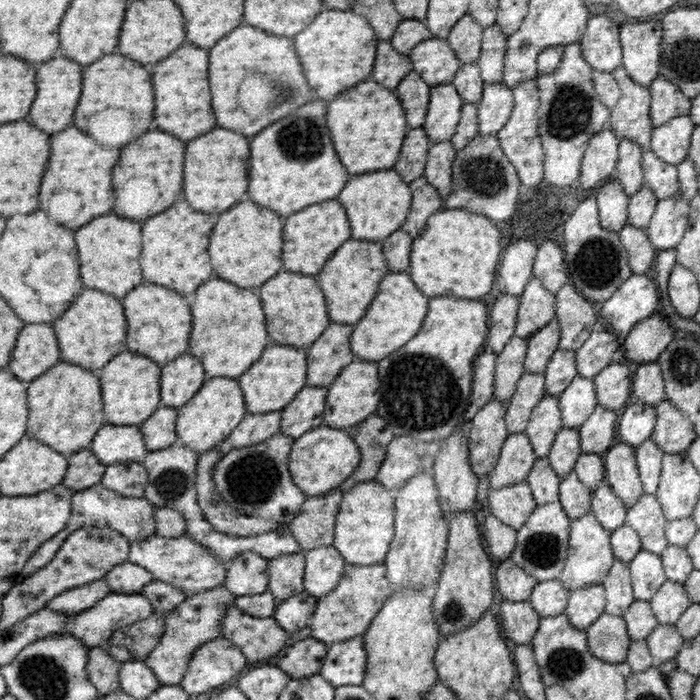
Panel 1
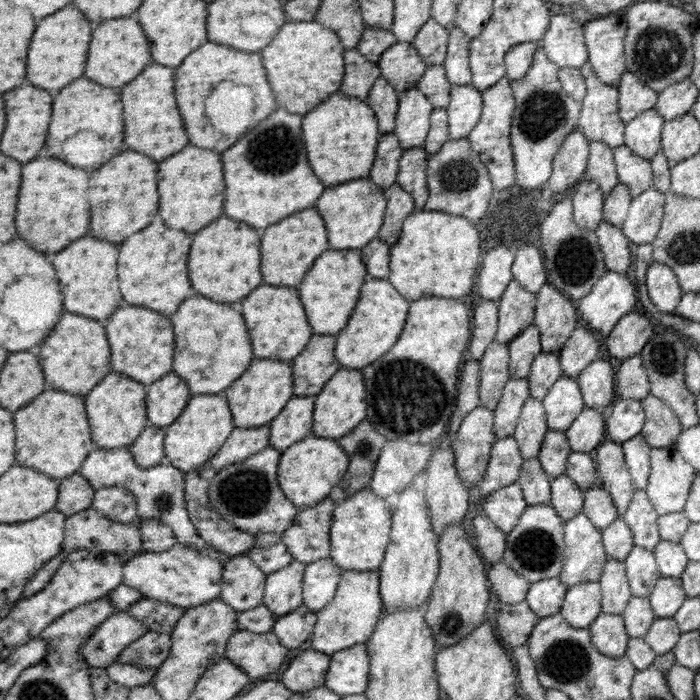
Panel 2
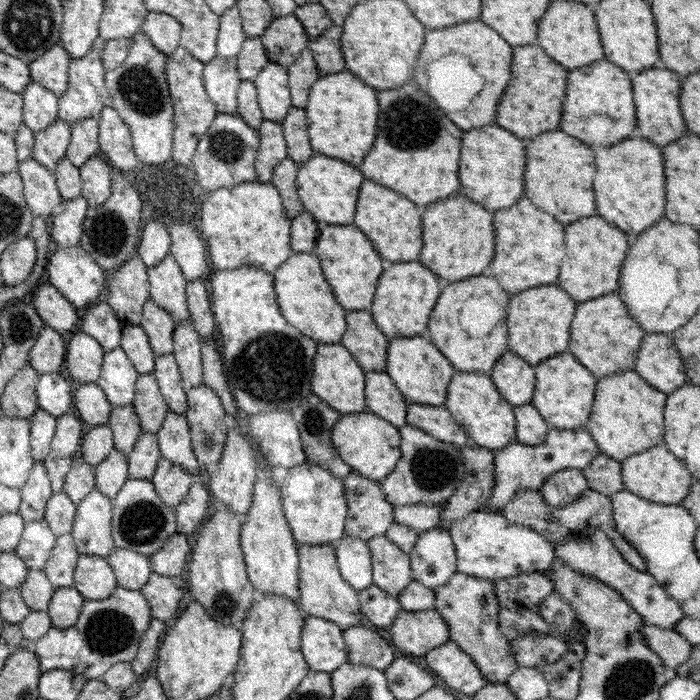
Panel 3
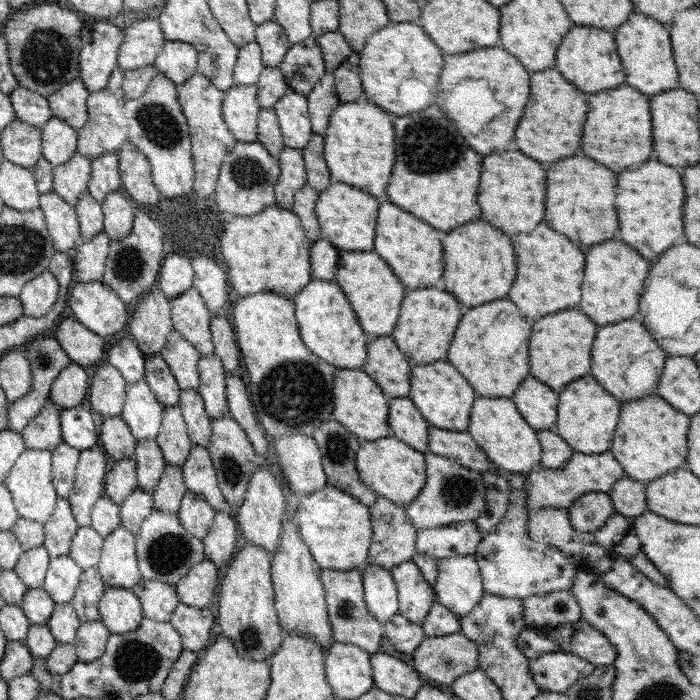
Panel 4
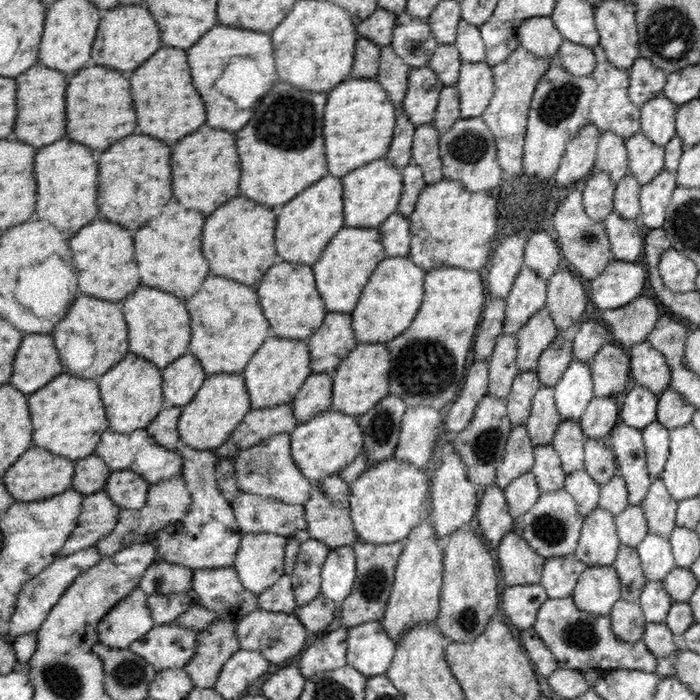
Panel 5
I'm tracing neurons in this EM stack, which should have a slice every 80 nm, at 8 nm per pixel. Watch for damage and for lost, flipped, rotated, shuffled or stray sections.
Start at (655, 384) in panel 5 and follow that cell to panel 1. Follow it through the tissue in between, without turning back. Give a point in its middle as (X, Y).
(648, 387)

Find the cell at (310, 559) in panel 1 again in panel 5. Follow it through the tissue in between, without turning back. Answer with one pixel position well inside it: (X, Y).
(339, 573)

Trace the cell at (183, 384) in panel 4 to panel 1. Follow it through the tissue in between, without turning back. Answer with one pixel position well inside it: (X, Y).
(542, 345)

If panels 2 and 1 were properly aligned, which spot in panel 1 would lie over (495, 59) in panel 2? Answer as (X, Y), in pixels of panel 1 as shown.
(525, 59)

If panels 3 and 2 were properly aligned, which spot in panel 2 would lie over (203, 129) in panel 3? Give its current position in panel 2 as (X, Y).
(479, 157)

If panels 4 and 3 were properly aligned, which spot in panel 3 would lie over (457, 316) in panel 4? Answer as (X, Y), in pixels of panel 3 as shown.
(437, 292)

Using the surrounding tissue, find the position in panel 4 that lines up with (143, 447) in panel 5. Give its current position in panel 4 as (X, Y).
(576, 471)

